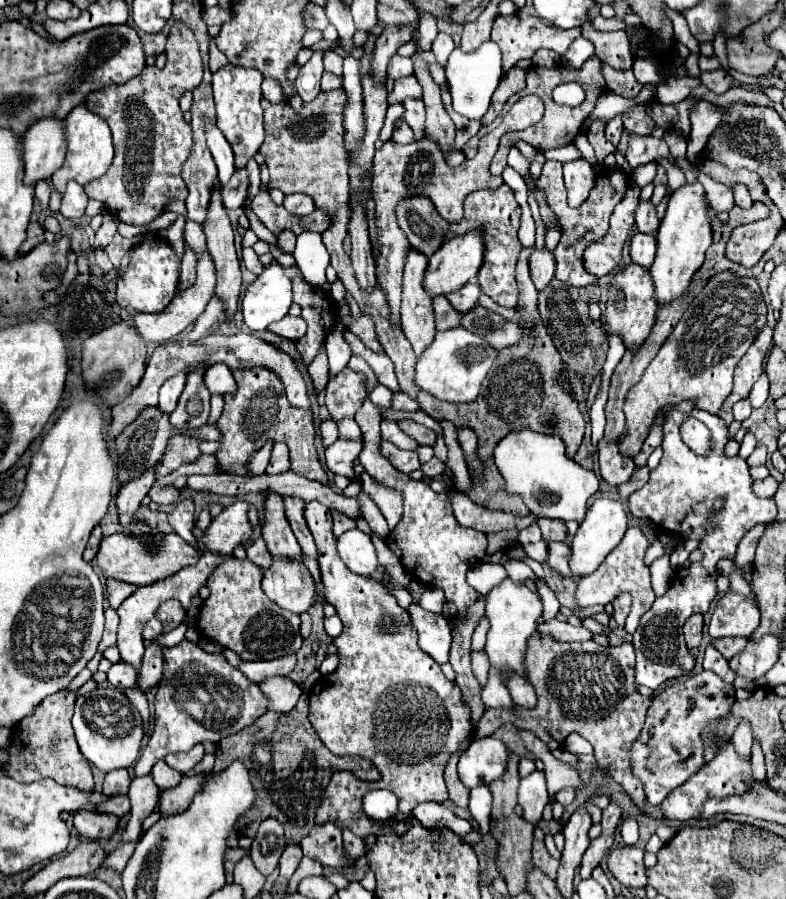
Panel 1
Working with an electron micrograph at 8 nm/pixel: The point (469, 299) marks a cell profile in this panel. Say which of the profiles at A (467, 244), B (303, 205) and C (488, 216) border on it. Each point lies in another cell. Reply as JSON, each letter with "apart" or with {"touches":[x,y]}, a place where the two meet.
{"A":{"touches":[460,287]},"B":"apart","C":{"touches":[478,285]}}

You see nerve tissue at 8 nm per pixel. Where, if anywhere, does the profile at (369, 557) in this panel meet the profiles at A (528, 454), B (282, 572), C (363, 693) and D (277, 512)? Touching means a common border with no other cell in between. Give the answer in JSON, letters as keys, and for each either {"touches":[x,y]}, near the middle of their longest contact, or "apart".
{"A":"apart","B":"apart","C":{"touches":[346,564]},"D":"apart"}

